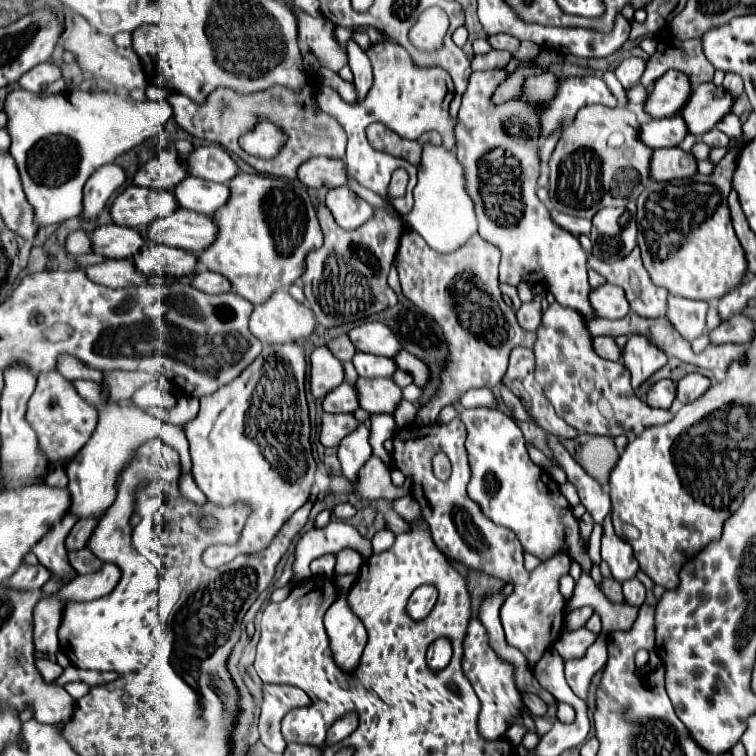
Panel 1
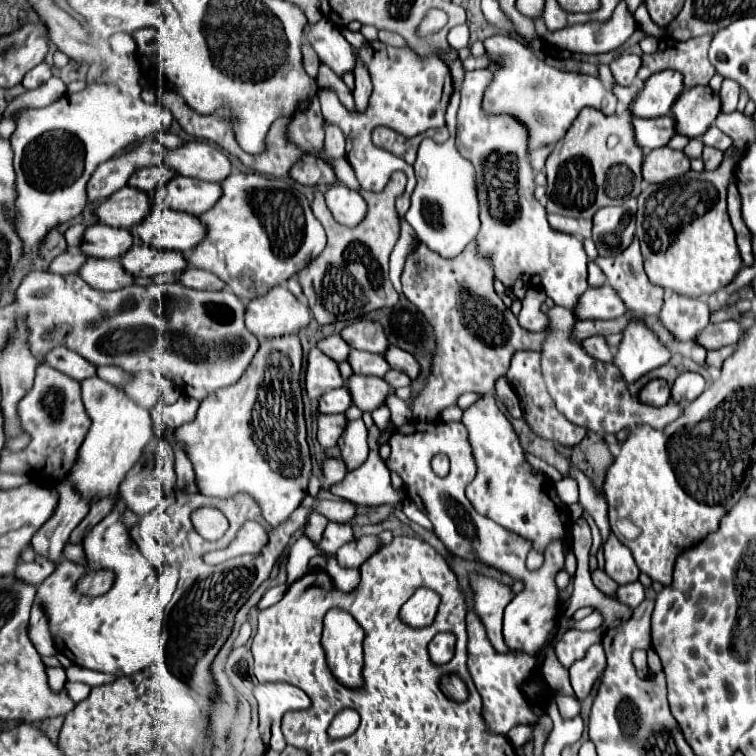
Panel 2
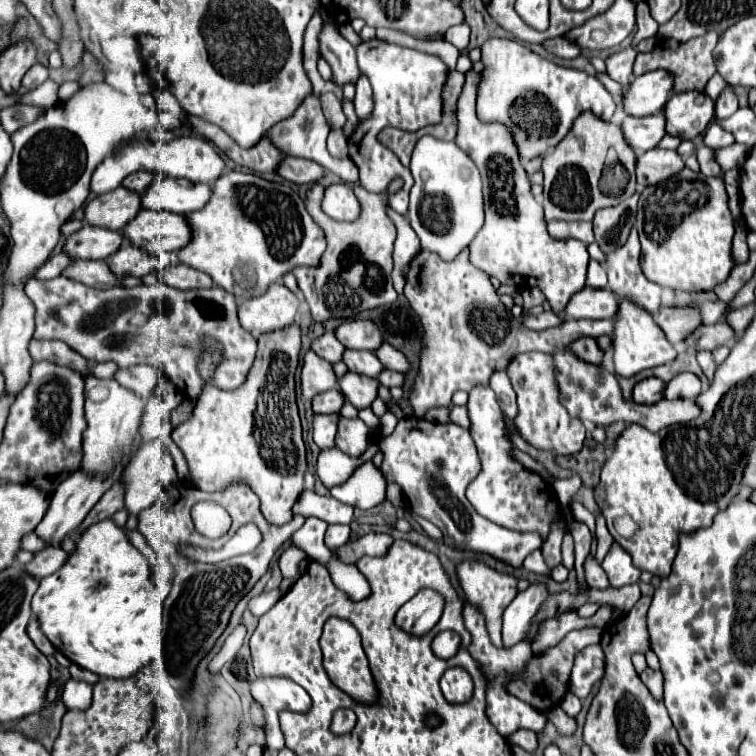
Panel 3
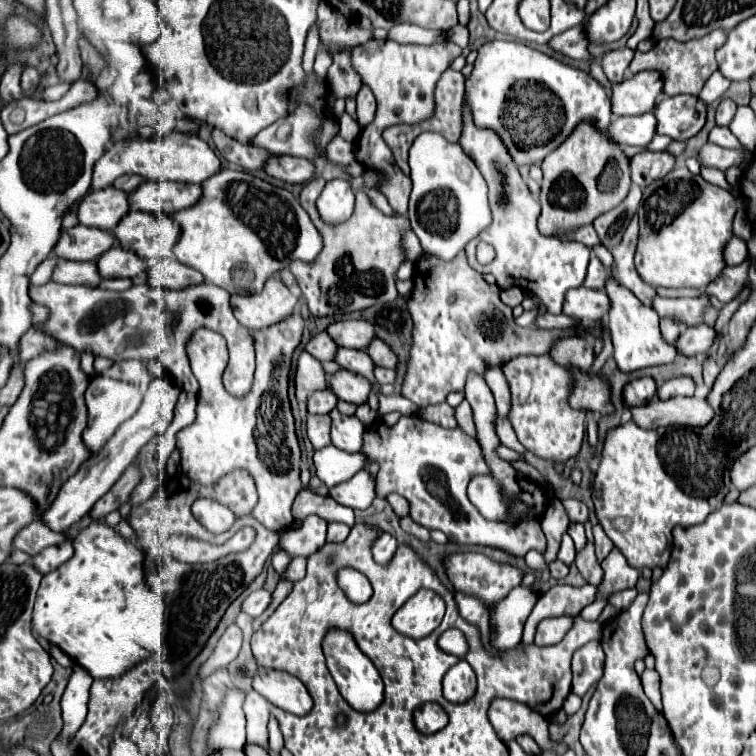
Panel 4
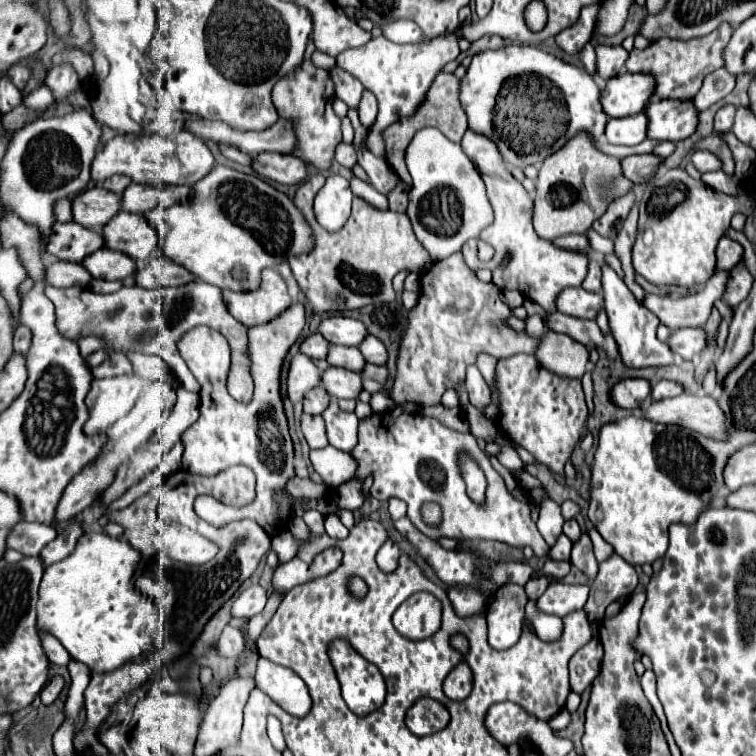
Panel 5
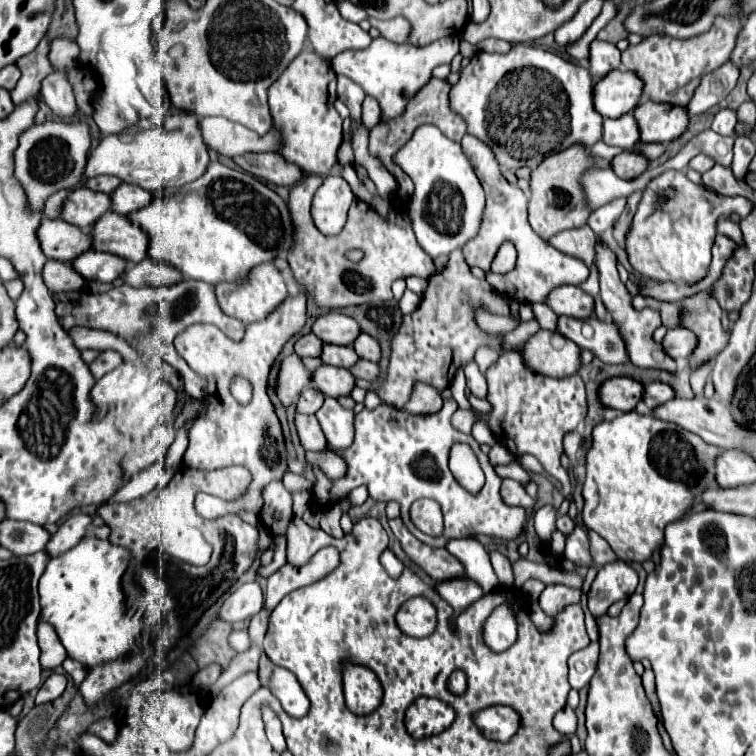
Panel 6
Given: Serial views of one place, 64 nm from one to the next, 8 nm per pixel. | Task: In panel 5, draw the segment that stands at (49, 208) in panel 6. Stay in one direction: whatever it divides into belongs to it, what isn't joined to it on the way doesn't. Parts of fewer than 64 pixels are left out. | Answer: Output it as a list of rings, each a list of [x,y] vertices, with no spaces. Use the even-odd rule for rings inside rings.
[[[70,200],[56,202],[56,220],[58,222],[72,222],[72,204]]]

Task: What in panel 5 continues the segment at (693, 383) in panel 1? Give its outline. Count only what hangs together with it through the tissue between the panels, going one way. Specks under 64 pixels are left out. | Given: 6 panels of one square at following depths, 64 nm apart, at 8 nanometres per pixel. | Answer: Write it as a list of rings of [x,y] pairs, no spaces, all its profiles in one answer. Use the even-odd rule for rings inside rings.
[[[662,380],[662,382],[658,382],[656,386],[652,386],[652,394],[650,394],[650,398],[652,398],[652,400],[664,400],[664,398],[678,396],[678,394],[682,394],[682,392],[684,392],[684,386],[682,386],[682,384]]]

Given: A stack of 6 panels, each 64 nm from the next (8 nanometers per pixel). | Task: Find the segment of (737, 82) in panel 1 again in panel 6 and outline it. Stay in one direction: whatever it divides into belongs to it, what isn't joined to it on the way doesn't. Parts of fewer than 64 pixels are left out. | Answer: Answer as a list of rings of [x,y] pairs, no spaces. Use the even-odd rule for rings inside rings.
[[[724,108],[720,110],[716,116],[714,116],[714,122],[712,122],[712,130],[722,134],[722,136],[732,136],[734,134],[734,126],[736,126],[736,110],[730,110],[730,108]]]

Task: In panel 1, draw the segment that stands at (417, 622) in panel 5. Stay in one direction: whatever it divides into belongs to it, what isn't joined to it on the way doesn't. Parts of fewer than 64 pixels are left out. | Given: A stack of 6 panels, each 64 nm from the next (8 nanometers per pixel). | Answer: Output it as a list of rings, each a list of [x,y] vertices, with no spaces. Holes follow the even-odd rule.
[[[420,586],[414,590],[414,594],[410,596],[410,602],[408,602],[408,614],[410,618],[414,620],[422,620],[428,616],[428,612],[432,610],[432,606],[436,604],[436,598],[438,598],[438,592],[436,592],[436,586]]]

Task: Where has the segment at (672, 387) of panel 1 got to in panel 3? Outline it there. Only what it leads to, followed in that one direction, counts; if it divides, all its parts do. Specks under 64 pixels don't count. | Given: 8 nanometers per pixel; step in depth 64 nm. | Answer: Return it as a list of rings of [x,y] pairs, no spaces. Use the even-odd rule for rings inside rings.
[[[646,378],[634,386],[634,402],[638,404],[656,404],[664,398],[666,384],[660,378]]]

